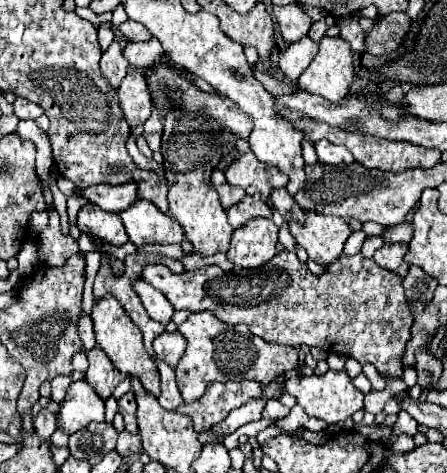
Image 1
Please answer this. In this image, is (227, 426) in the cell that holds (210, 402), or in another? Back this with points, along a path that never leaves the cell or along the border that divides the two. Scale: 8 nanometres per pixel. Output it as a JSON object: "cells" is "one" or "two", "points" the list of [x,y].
{"cells":"two","points":[[211,430],[213,426],[225,420],[232,410],[241,407],[251,399],[267,400]]}

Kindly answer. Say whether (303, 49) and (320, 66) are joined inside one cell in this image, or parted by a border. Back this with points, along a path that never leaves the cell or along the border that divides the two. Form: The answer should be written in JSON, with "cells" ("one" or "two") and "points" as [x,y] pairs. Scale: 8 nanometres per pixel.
{"cells":"two","points":[[299,82],[302,72],[308,68],[314,56],[318,53],[319,43]]}

